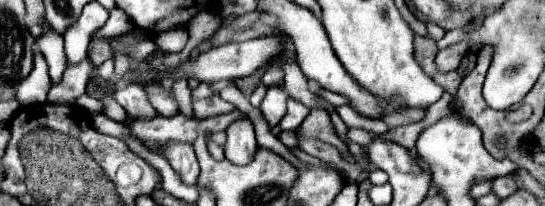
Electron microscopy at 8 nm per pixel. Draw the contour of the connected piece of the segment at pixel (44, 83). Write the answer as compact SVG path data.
M38 52L34 56L34 70L16 88L16 98L24 106L42 104L42 102L46 102L46 94L48 94L50 86L52 86L52 82L50 82L50 76L48 76L48 64L46 64L44 56Z

